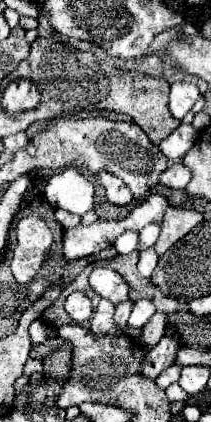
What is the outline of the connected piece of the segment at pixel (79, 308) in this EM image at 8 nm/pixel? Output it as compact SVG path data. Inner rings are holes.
M69 296L65 300L65 310L67 314L77 322L77 324L83 324L91 318L91 312L93 312L93 306L91 306L91 300L87 296Z

